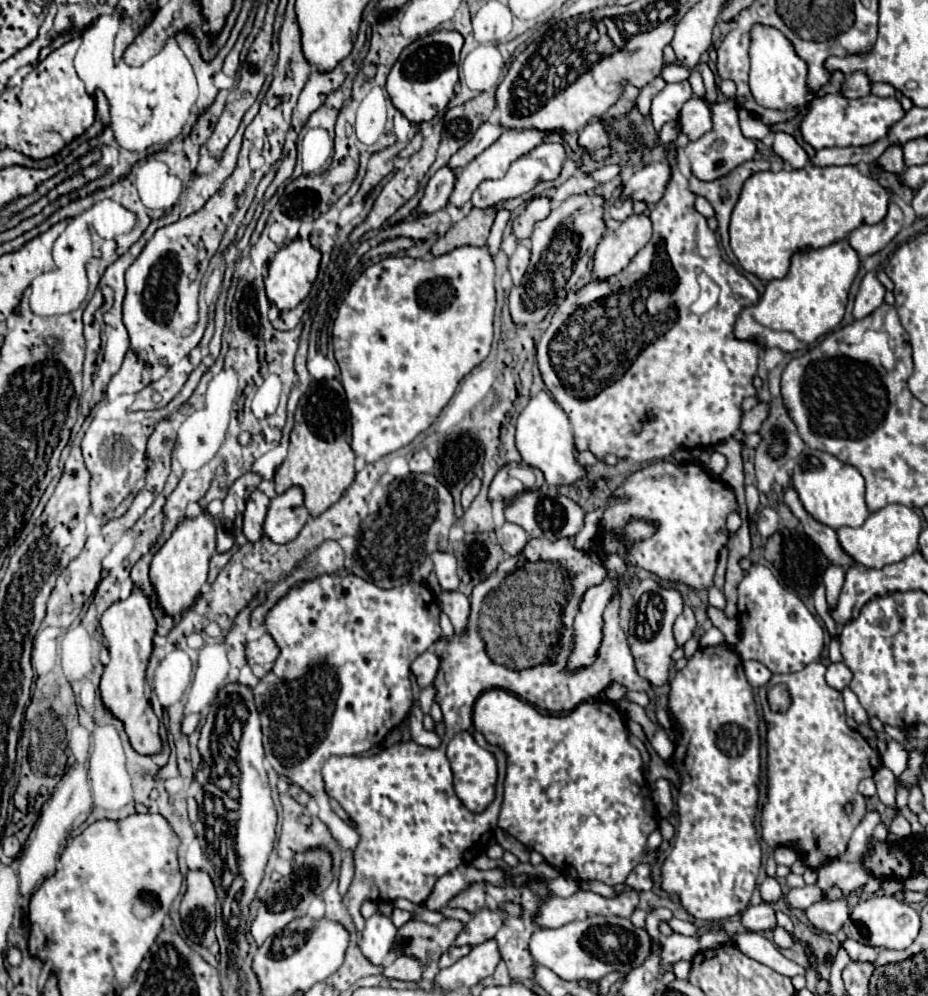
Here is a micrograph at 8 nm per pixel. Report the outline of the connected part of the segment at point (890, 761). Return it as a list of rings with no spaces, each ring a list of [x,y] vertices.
[[[888,741],[888,749],[882,755],[882,765],[886,765],[894,775],[906,769],[906,751],[898,741]]]

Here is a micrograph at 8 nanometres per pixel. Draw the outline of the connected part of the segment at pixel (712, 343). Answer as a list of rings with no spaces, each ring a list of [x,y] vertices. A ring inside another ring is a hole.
[[[674,151],[666,153],[666,163],[670,165],[670,181],[666,185],[666,191],[662,195],[662,199],[654,205],[654,209],[650,211],[650,219],[654,223],[654,235],[650,239],[650,243],[646,247],[642,247],[634,259],[614,277],[608,279],[592,279],[590,283],[586,283],[580,291],[570,293],[556,309],[556,313],[552,315],[550,327],[544,331],[544,335],[540,337],[540,341],[536,343],[536,359],[538,359],[538,369],[542,375],[542,381],[546,385],[546,389],[552,393],[552,397],[560,403],[560,407],[566,411],[572,429],[574,429],[574,445],[578,451],[590,451],[594,453],[594,457],[598,461],[602,461],[608,453],[614,453],[620,459],[630,459],[630,461],[652,461],[652,459],[664,459],[670,457],[674,453],[674,449],[694,449],[694,447],[714,447],[730,437],[734,437],[736,441],[744,443],[746,433],[740,431],[740,419],[742,419],[742,401],[746,397],[754,397],[756,389],[752,385],[752,377],[756,375],[756,367],[758,367],[758,353],[760,353],[760,345],[758,341],[740,341],[734,335],[734,323],[740,315],[740,311],[744,307],[750,307],[758,301],[758,291],[752,287],[752,283],[740,275],[730,263],[724,263],[718,251],[718,241],[712,229],[708,229],[706,217],[702,217],[696,209],[694,209],[694,199],[696,195],[688,189],[688,179],[680,173],[678,169],[678,159]],[[698,269],[710,269],[710,277],[712,281],[720,287],[720,299],[718,303],[704,315],[694,315],[688,307],[696,301],[698,297],[698,281],[696,281],[696,271]]]

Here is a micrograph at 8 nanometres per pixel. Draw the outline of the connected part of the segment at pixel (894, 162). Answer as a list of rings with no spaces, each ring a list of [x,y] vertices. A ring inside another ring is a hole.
[[[894,145],[890,149],[886,149],[878,159],[876,165],[880,165],[884,171],[888,173],[900,173],[904,169],[904,157],[902,157],[902,147]]]

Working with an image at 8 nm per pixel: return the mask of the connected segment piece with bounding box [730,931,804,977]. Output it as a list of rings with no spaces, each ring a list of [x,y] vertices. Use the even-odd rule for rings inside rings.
[[[746,931],[742,935],[732,935],[730,939],[732,939],[732,943],[736,943],[736,947],[744,955],[748,955],[748,957],[752,957],[752,959],[768,965],[768,967],[772,967],[774,971],[780,971],[786,977],[804,975],[804,967],[800,967],[794,961],[782,957],[780,951],[776,949],[776,945],[770,939],[766,939],[764,935],[760,935],[760,933]]]

